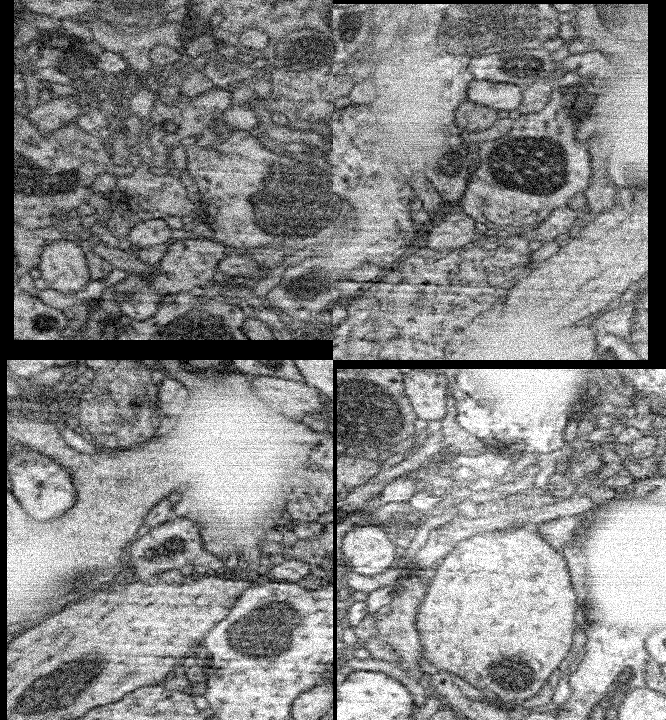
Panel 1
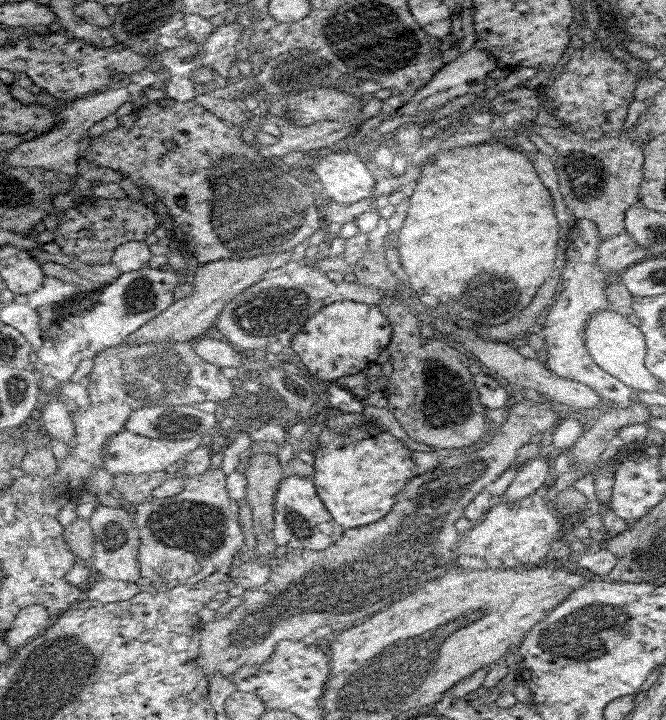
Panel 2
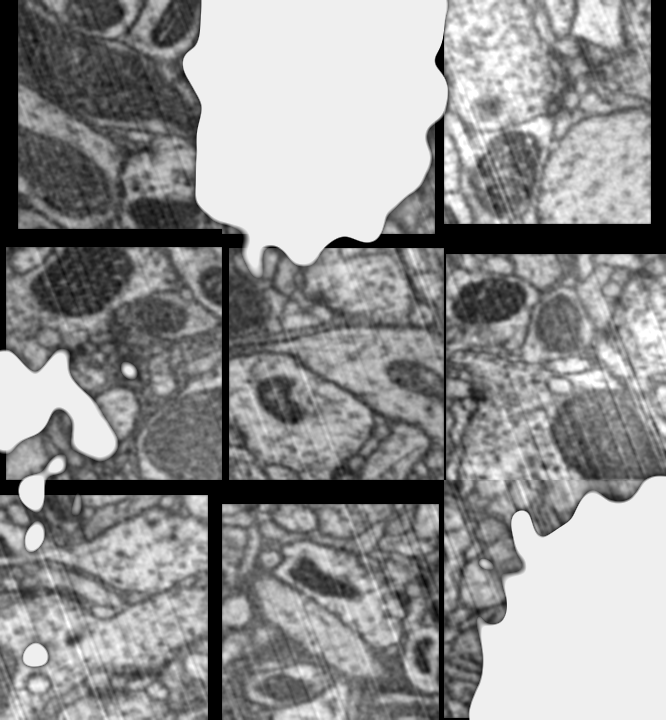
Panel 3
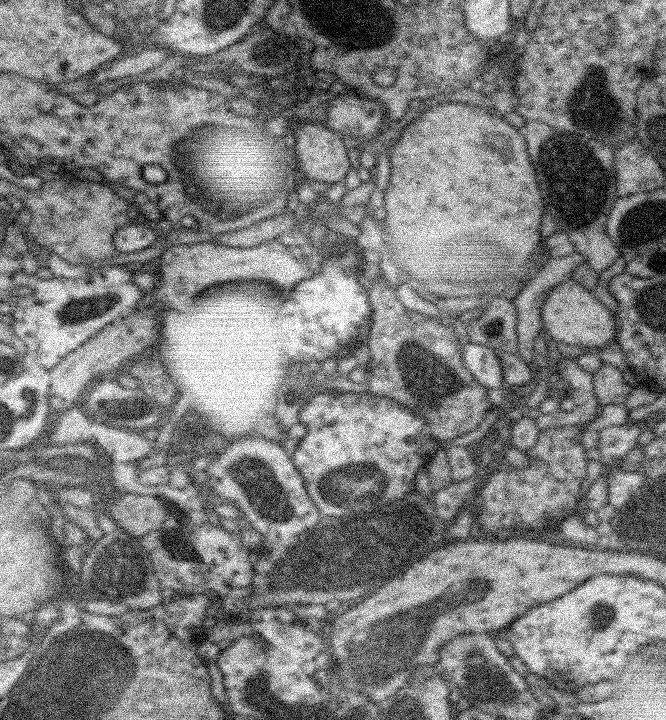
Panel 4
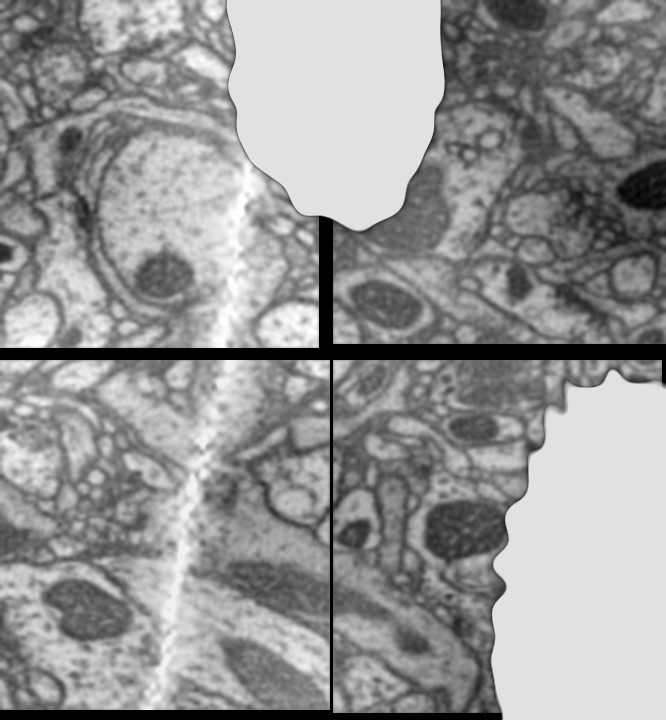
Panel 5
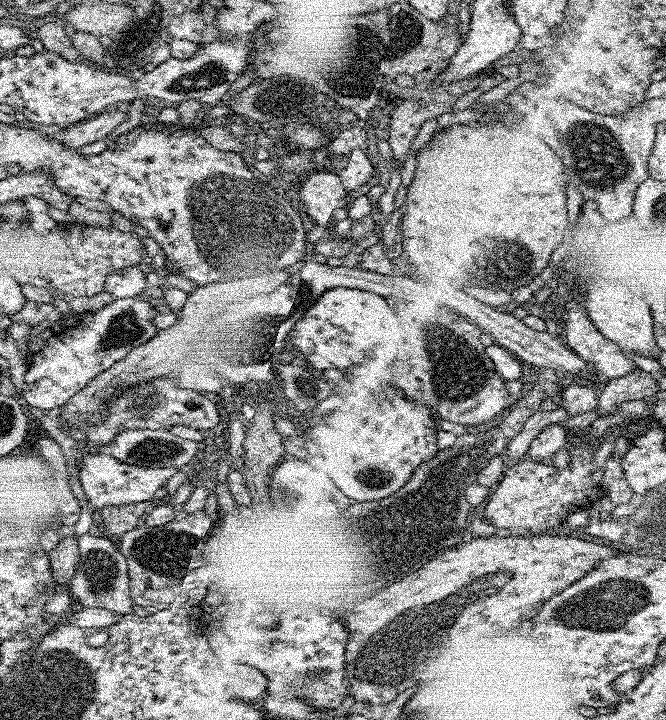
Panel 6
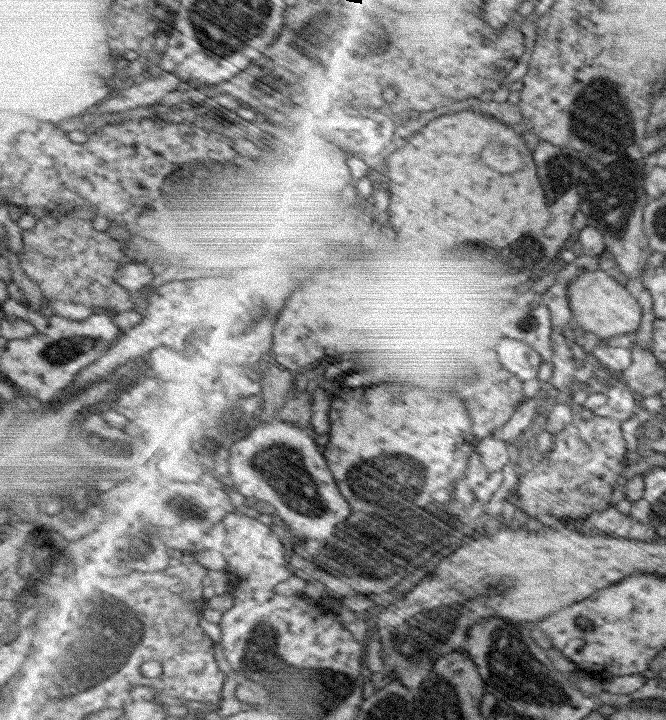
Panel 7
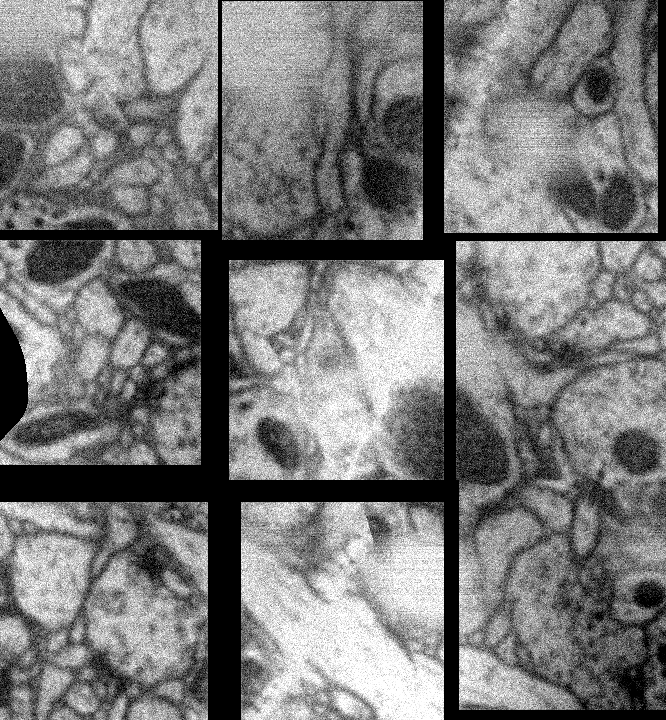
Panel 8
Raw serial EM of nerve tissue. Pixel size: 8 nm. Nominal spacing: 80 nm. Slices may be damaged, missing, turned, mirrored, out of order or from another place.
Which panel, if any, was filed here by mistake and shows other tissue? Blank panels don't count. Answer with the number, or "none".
8

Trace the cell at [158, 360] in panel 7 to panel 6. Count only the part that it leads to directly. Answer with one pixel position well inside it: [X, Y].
[194, 376]

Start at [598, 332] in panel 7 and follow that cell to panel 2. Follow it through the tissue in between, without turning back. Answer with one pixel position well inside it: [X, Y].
[620, 349]

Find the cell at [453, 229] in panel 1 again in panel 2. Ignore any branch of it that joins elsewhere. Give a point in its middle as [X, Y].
[105, 591]

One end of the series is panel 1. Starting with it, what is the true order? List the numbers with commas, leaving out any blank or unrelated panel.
1, 5, 2, 6, 3, 4, 7

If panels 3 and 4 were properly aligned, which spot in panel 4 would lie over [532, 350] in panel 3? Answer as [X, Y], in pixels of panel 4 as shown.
[149, 592]

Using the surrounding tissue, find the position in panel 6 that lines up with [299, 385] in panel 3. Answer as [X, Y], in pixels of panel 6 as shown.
[605, 591]

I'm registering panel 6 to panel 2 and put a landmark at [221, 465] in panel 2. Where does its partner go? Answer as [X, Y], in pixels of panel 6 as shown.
[210, 492]

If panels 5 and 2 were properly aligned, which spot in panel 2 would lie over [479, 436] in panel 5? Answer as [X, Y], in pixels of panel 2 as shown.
[179, 432]

